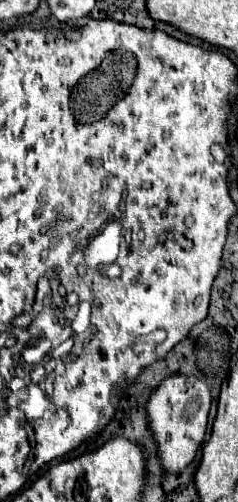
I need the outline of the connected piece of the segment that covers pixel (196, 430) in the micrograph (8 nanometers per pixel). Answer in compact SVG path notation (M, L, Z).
M173 375L165 379L151 395L147 403L147 415L151 421L153 435L159 443L159 459L167 471L171 473L183 471L193 461L205 437L209 403L211 397L205 381L197 377L185 377L185 375Z

